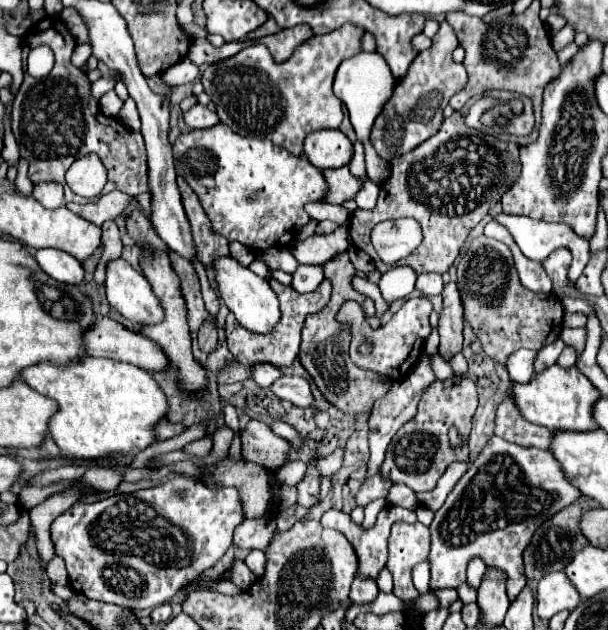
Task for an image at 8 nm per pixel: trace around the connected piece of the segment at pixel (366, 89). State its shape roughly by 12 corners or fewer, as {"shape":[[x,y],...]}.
{"shape":[[378,52],[346,58],[334,94],[366,150],[368,176],[388,178],[370,128],[396,80]]}

